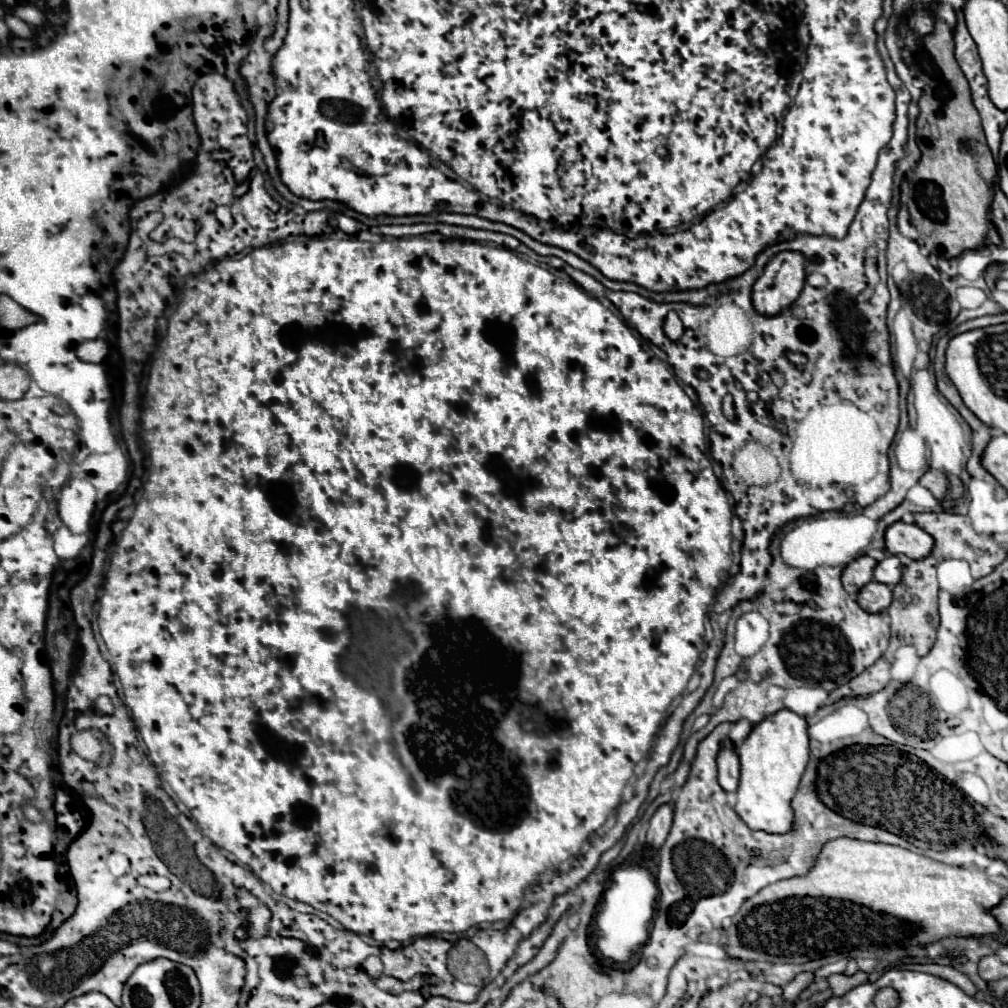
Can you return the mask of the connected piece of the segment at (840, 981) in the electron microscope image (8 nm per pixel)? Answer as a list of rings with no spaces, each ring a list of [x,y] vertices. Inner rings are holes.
[[[858,970],[856,974],[852,974],[852,976],[848,976],[848,974],[832,974],[830,978],[828,978],[828,982],[830,982],[830,988],[832,988],[832,992],[836,994],[836,996],[842,996],[842,994],[846,994],[850,988],[854,988],[854,986],[858,986],[858,984],[862,984],[862,982],[866,982],[868,980],[868,974],[866,972],[862,972],[862,970]]]

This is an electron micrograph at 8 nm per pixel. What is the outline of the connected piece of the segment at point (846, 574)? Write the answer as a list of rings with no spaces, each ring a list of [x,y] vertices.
[[[860,556],[852,560],[842,570],[842,584],[848,594],[856,594],[864,584],[872,580],[872,570],[876,566],[876,560],[870,556]]]

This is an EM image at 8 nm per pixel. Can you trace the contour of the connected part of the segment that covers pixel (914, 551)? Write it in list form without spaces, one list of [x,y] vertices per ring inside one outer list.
[[[902,520],[886,528],[884,540],[886,540],[886,550],[890,554],[904,554],[912,560],[920,560],[928,556],[934,546],[930,534],[926,534],[916,524],[906,524]]]

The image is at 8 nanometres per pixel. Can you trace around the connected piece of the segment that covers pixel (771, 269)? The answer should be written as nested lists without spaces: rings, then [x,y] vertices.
[[[780,252],[776,254],[764,268],[764,274],[754,282],[754,292],[752,292],[752,304],[754,310],[762,316],[774,316],[782,314],[784,306],[790,308],[796,298],[800,296],[804,288],[806,272],[804,272],[804,256],[800,252]]]

